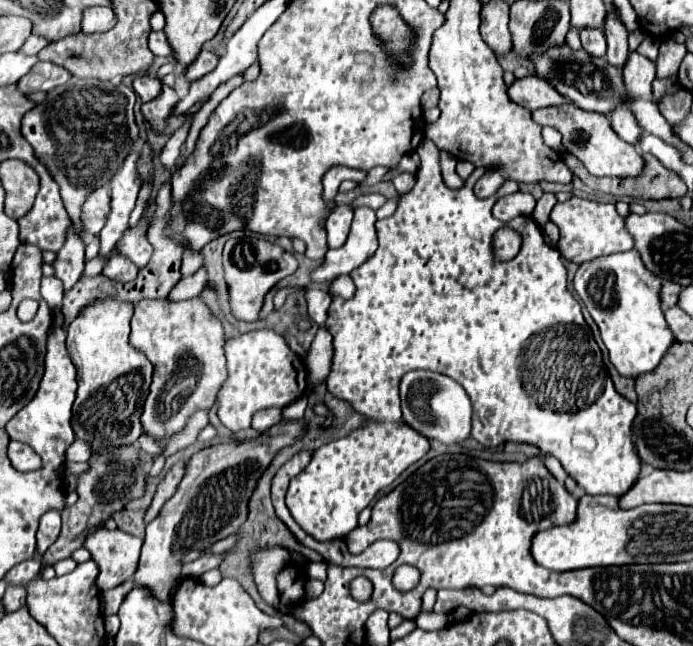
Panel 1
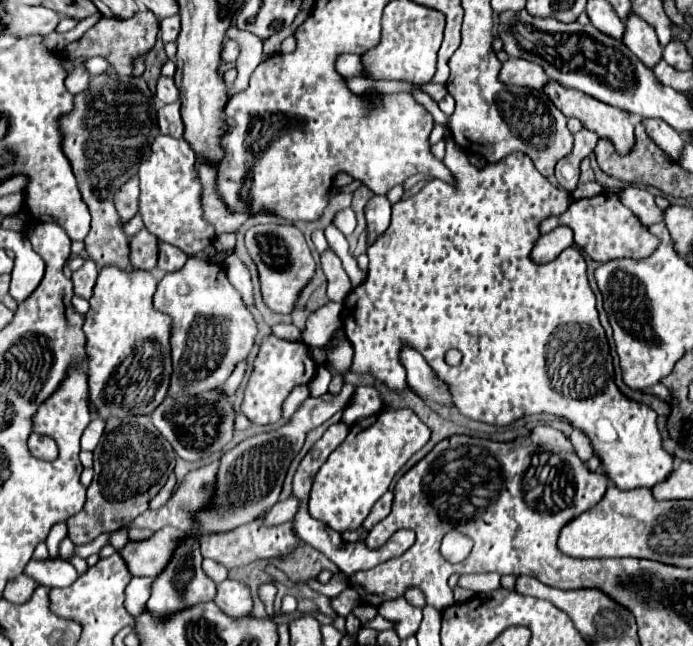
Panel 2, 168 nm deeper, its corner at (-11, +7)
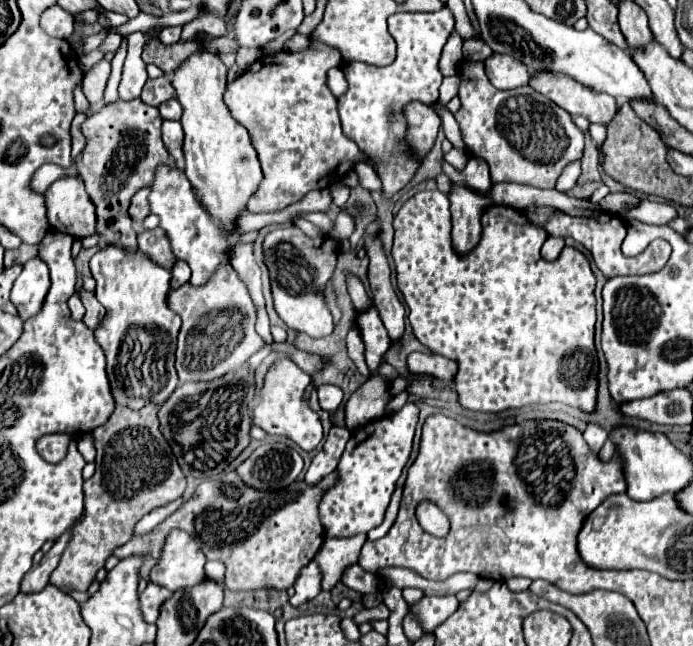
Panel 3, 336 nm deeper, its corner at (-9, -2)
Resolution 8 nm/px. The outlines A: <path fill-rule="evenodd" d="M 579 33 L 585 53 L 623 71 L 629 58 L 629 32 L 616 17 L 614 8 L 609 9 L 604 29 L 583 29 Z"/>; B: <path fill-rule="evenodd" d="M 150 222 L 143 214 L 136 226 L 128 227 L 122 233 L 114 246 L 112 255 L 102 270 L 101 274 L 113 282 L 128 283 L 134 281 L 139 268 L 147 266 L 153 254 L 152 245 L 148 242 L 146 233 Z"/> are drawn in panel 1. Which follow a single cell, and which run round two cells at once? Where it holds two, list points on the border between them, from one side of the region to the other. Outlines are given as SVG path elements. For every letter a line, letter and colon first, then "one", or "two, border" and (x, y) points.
A: two, border (603, 29), (606, 43), (604, 59)
B: two, border (114, 255), (126, 257), (138, 268)

